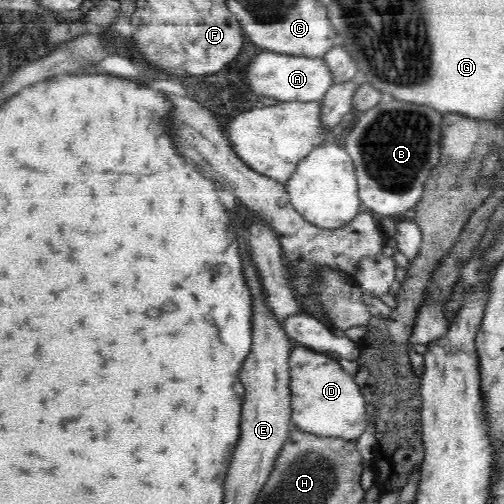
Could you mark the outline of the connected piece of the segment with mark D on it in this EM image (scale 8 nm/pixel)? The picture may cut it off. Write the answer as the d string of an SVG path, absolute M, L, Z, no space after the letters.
M294 344L289 358L292 427L302 433L358 441L366 432L366 401L355 377L346 373L333 356Z

